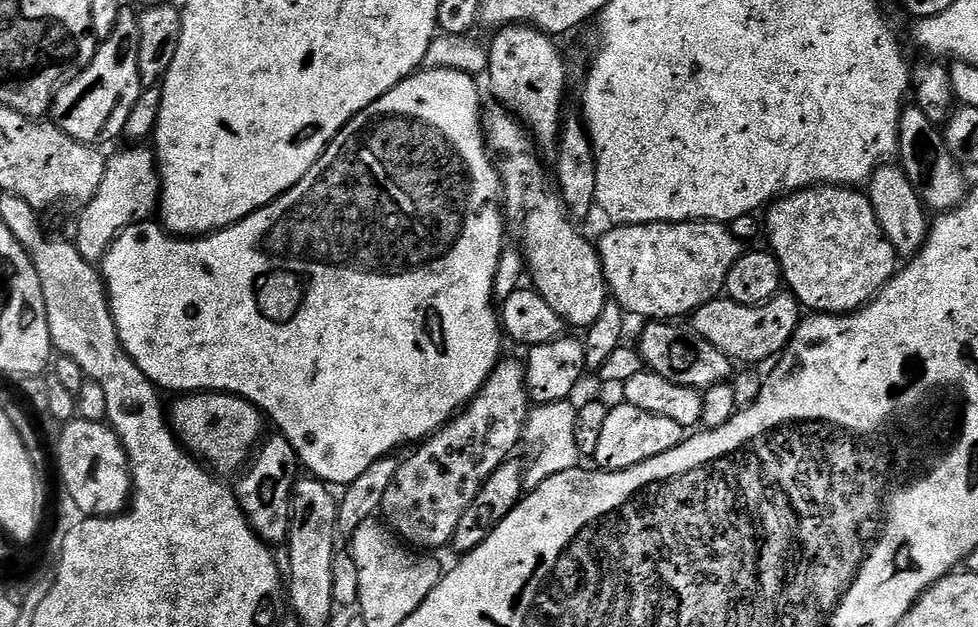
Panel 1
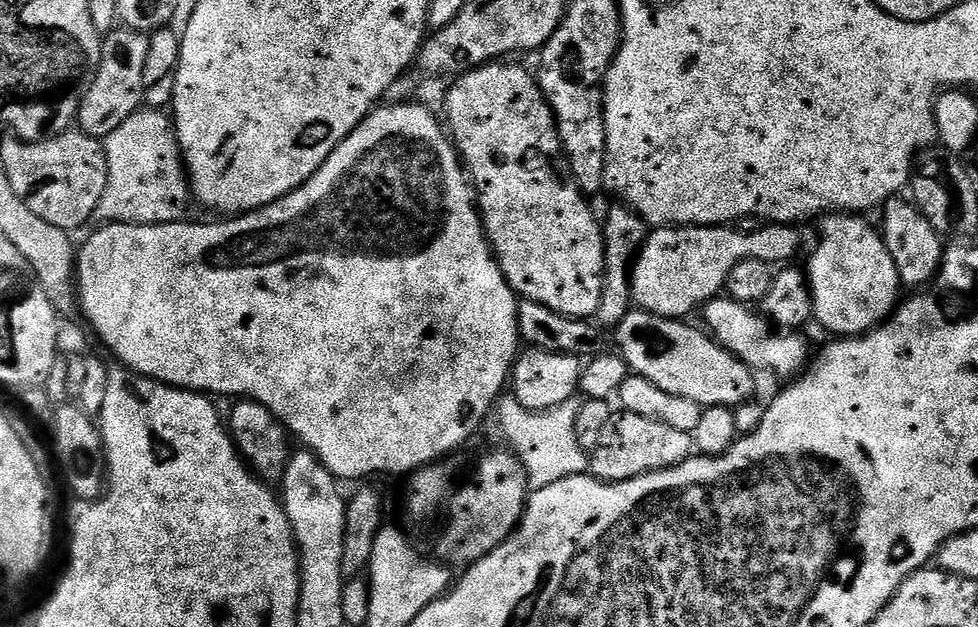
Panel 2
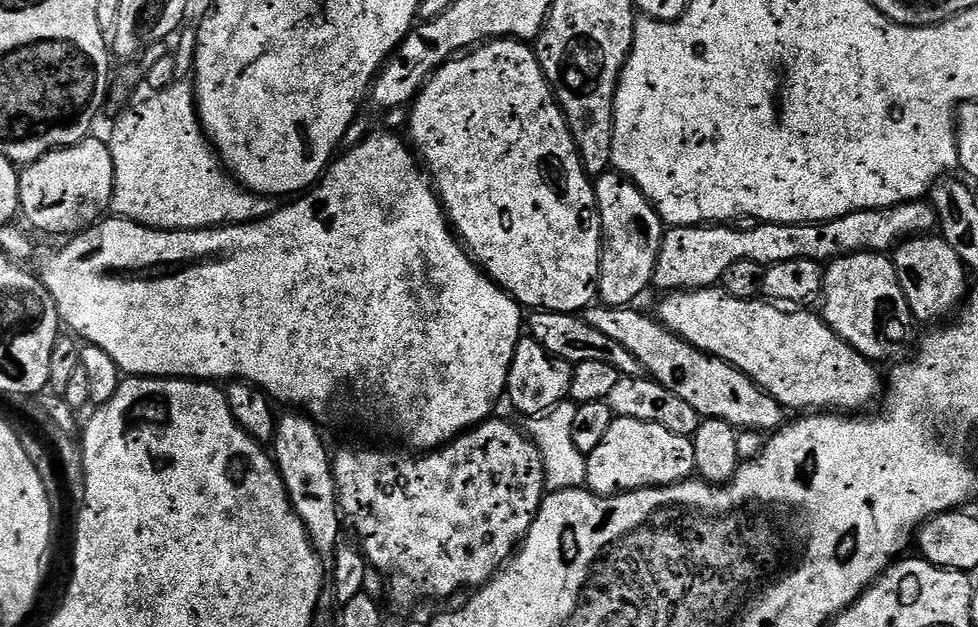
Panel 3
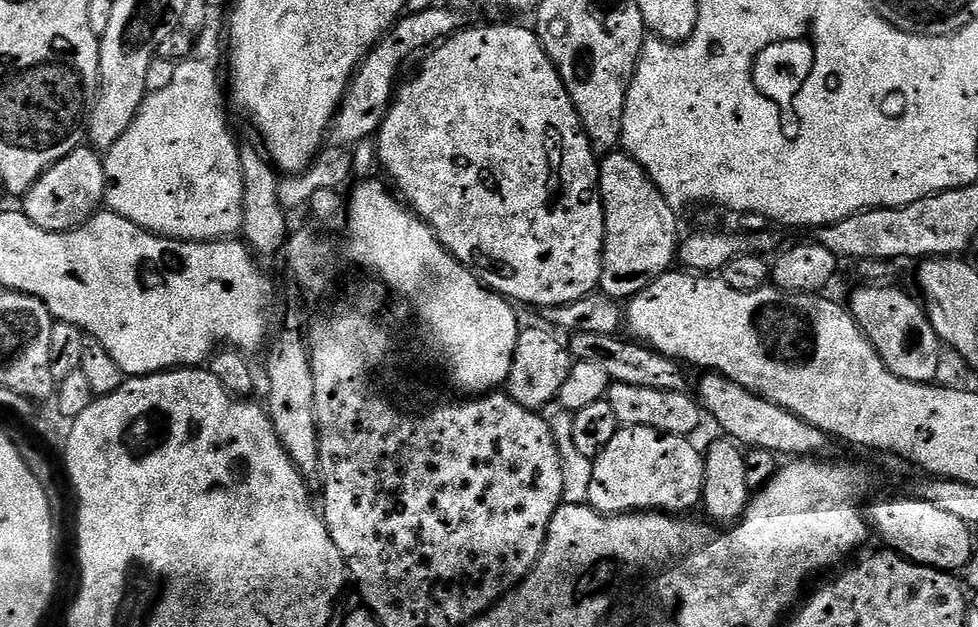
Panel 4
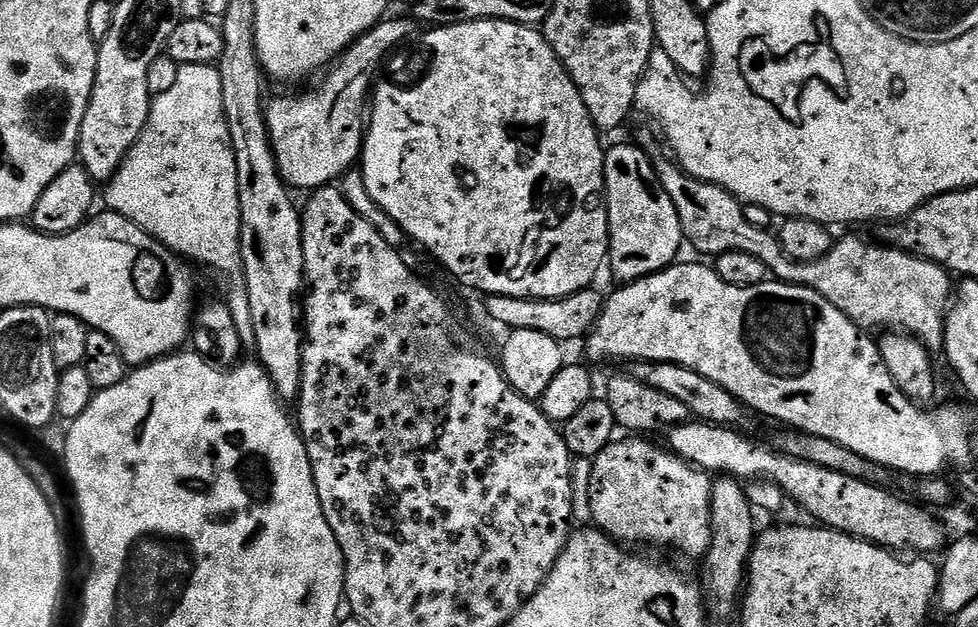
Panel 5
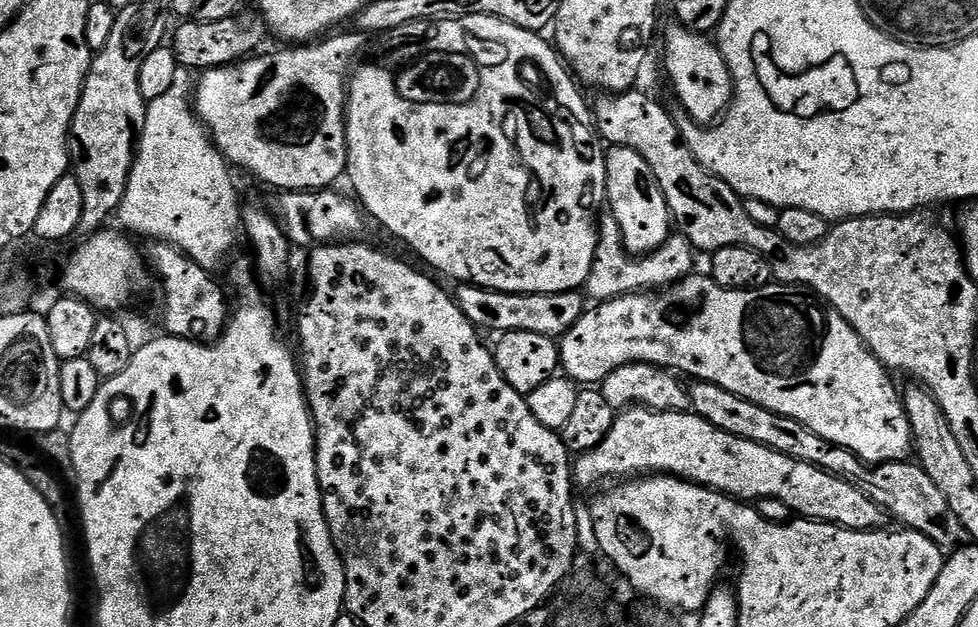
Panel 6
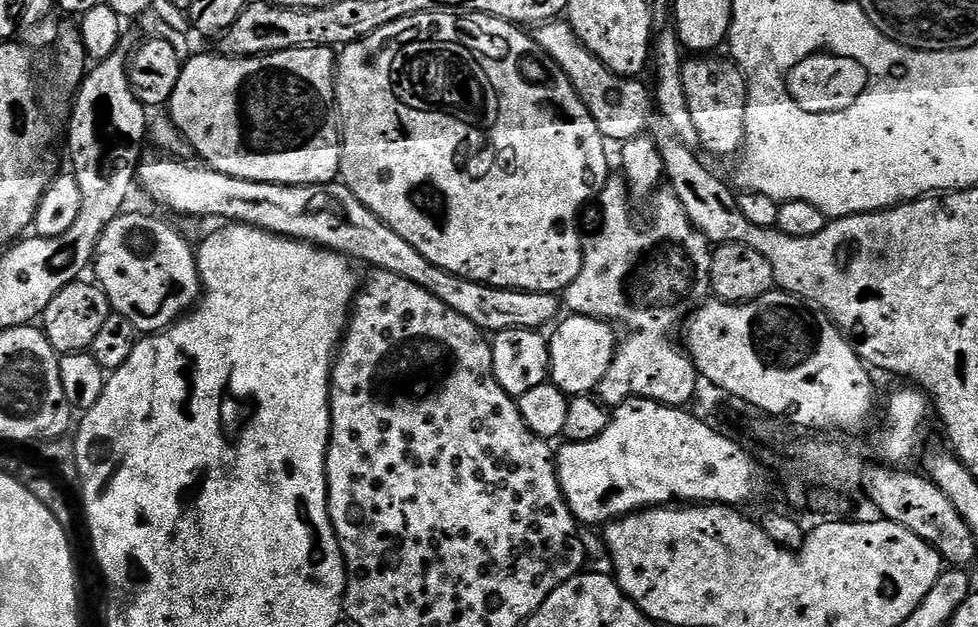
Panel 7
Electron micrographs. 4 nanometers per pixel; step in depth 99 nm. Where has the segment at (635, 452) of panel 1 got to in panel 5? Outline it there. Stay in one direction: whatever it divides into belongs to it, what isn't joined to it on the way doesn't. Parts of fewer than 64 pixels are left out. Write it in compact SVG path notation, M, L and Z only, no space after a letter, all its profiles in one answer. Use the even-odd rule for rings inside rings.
M617 438L602 450L592 463L589 502L591 523L613 540L624 546L632 544L665 544L690 559L699 561L710 546L712 523L710 522L710 494L713 477L691 465L667 447L659 448L648 438Z

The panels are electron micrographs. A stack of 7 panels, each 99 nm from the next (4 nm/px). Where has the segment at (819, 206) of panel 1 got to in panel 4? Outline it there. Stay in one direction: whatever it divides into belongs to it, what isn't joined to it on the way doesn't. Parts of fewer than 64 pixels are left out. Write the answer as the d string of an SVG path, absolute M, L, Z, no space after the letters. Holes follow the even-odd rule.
M860 288L852 296L850 311L856 327L870 341L886 368L903 380L930 384L940 372L942 345L923 303L913 296L907 296L900 288Z

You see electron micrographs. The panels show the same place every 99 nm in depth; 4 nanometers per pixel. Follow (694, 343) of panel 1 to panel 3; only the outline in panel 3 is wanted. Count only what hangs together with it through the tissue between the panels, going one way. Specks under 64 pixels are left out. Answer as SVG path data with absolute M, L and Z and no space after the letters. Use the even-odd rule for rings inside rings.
M593 306L583 313L582 318L594 330L606 334L614 342L626 346L634 358L638 358L641 369L666 390L674 390L689 406L698 410L701 418L725 420L737 430L751 430L772 434L785 423L785 409L770 395L763 392L744 372L732 364L711 356L686 342L678 334L661 324L655 315L639 312L639 307L610 308Z

